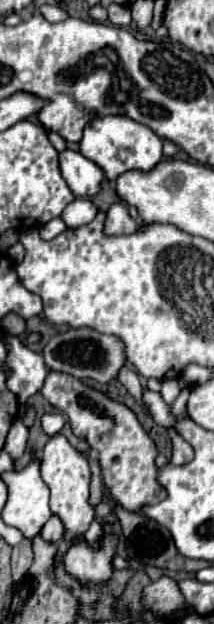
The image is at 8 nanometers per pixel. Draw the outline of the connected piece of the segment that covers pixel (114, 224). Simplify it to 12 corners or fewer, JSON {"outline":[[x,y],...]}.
{"outline":[[122,202],[106,210],[104,234],[120,236],[138,230],[138,220],[130,218]]}

